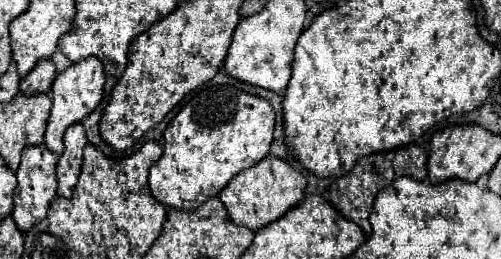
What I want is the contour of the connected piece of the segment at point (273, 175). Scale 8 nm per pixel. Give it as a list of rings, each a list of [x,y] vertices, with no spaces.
[[[268,155],[260,163],[256,163],[254,167],[236,175],[226,185],[226,189],[220,191],[218,197],[224,203],[228,217],[236,225],[258,231],[258,229],[270,225],[272,221],[280,219],[292,207],[296,207],[304,197],[304,187],[306,187],[306,179],[302,177],[302,173],[298,173],[296,169],[286,165],[284,161]]]

